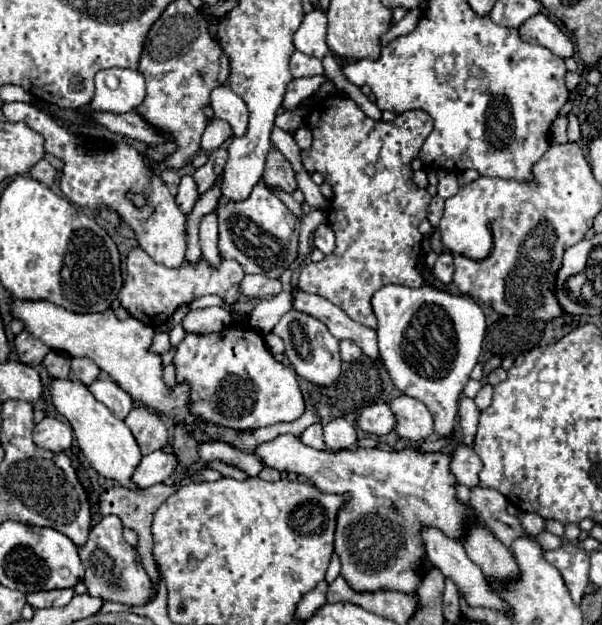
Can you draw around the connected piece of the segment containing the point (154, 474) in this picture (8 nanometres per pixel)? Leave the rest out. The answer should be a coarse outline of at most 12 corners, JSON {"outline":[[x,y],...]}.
{"outline":[[164,450],[142,458],[132,480],[140,488],[166,482],[178,458]]}

